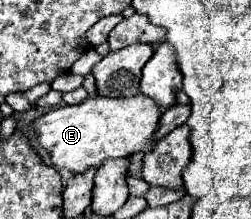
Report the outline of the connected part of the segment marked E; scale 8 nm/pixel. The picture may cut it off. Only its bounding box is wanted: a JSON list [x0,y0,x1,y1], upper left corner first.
[33,93,161,173]

